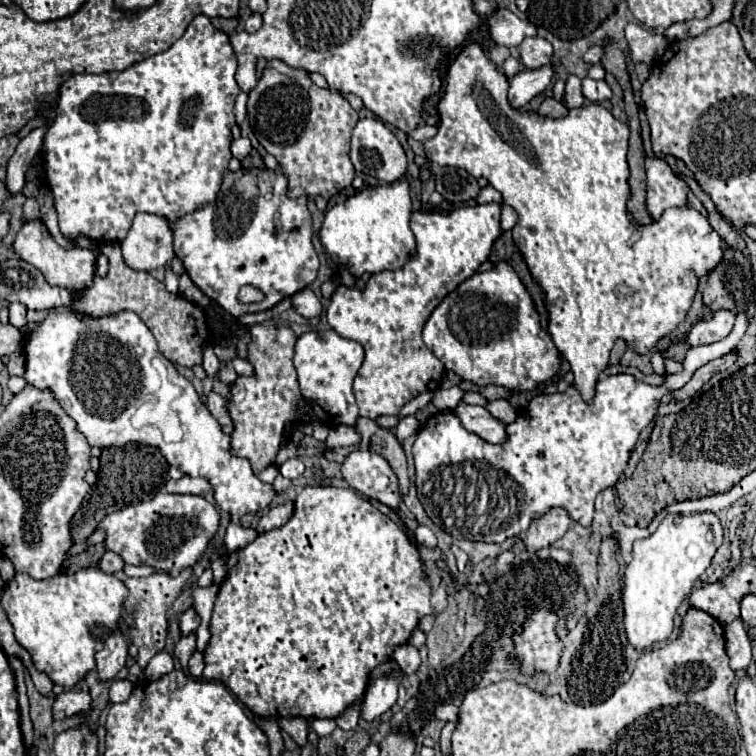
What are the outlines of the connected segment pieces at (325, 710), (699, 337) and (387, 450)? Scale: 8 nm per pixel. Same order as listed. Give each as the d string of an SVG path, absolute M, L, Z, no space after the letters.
M304 487L296 501L294 501L294 513L278 529L264 531L260 533L250 545L238 549L236 553L228 555L228 577L220 585L214 611L212 611L212 621L210 621L210 633L212 639L204 651L204 679L216 679L222 681L240 701L256 715L260 717L292 717L292 715L302 715L302 717L318 717L318 719L334 719L338 717L348 705L356 703L358 699L364 697L364 691L370 681L370 671L388 661L396 645L404 645L410 637L410 633L416 629L418 621L432 613L430 607L430 585L428 579L424 577L422 563L420 563L420 553L418 549L410 543L408 535L384 513L380 513L366 497L362 497L354 489L342 489L342 487Z
M722 309L722 311L716 311L712 315L710 321L698 321L692 331L688 333L688 343L690 345L710 345L710 343L716 343L720 339L724 339L732 327L734 327L734 313Z
M392 435L390 441L386 441L384 437L384 457L388 459L388 463L392 465L394 473L398 475L400 481L400 491L402 495L408 493L408 475L406 475L406 455L402 451L402 445L398 443L398 439Z

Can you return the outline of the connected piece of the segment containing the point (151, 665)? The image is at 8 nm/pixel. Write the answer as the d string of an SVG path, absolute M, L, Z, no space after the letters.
M162 651L162 653L156 653L148 661L148 665L144 669L144 675L154 681L154 679L160 679L164 673L170 673L170 671L172 671L172 655Z

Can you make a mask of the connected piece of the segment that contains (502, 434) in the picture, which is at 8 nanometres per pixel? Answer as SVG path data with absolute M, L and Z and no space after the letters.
M458 403L454 413L460 417L464 429L470 433L476 433L478 437L490 441L490 443L504 443L506 441L506 427L500 419L496 419L490 411L486 411L480 405L466 405Z

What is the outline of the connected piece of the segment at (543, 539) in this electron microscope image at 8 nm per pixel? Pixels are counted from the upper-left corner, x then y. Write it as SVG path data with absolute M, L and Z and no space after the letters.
M552 509L544 517L536 519L526 531L528 553L536 553L542 547L550 547L554 541L558 541L568 531L570 523L572 521L564 509Z

